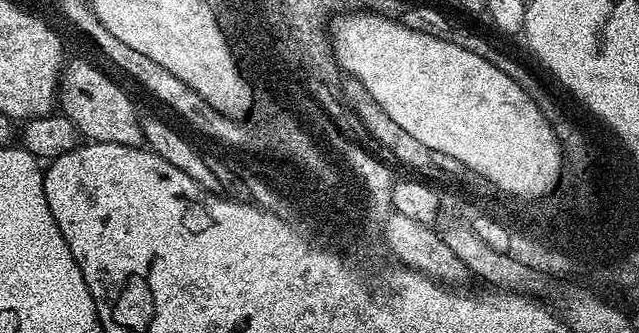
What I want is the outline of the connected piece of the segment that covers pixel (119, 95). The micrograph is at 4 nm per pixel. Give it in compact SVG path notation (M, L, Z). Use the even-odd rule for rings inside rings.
M69 61L63 67L58 91L58 106L67 113L85 139L94 142L113 142L139 146L144 141L141 115L136 115L132 98L112 78L107 78L96 66L88 62Z

